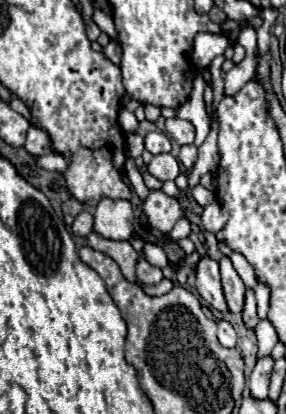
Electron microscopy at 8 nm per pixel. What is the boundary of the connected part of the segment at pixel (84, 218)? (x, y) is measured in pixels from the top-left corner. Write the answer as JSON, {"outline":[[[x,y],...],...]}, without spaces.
{"outline":[[[88,210],[78,214],[72,224],[72,232],[76,236],[88,236],[92,232],[92,228],[94,228],[94,218],[92,218],[92,214],[88,214]]]}

